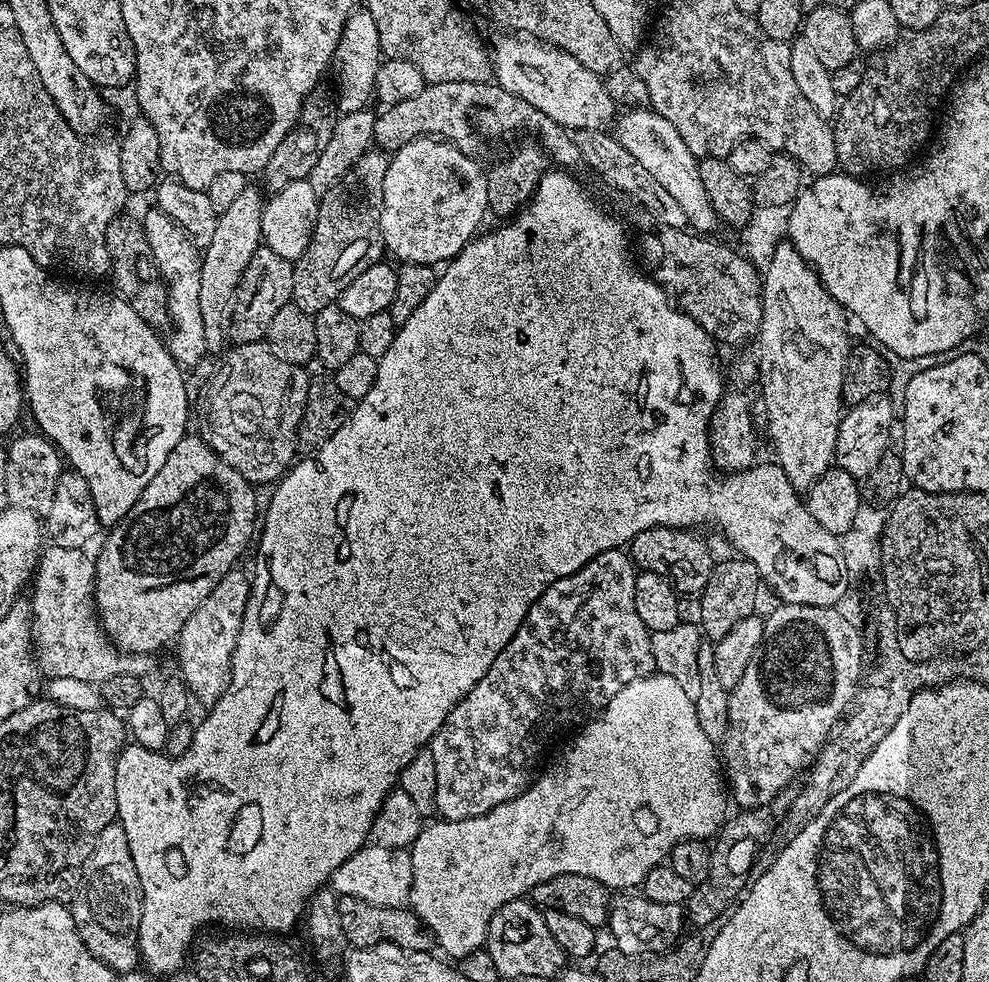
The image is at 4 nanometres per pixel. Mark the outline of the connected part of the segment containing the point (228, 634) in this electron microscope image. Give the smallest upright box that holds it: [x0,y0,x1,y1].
[178,570,251,705]

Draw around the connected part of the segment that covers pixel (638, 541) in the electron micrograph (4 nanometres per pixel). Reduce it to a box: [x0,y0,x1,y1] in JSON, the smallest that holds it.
[630,528,714,593]

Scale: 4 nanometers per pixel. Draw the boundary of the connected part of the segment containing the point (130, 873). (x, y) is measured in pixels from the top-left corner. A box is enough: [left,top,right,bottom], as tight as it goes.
[70,822,144,966]

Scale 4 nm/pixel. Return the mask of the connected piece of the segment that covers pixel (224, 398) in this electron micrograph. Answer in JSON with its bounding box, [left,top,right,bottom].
[194,343,310,486]

